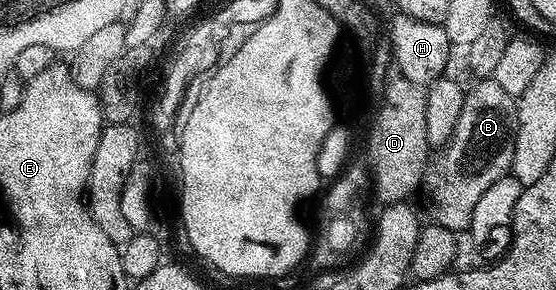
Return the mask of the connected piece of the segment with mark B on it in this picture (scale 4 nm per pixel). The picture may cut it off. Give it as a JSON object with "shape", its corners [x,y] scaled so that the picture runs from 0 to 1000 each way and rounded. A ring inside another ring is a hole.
{"shape":[[[867,269],[854,290],[860,293],[840,324],[831,359],[809,528],[795,552],[802,621],[791,624],[781,662],[779,755],[820,807],[844,790],[849,724],[856,724],[856,697],[863,697],[871,655],[919,590],[932,459],[926,334],[906,324],[905,303],[887,269]]]}

